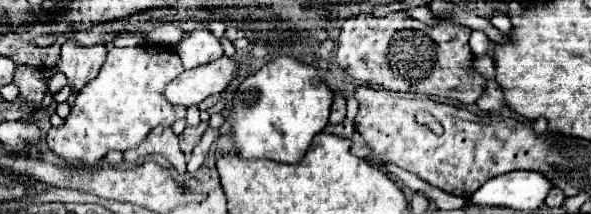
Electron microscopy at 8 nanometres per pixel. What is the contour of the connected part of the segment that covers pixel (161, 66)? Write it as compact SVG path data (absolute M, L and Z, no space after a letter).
M139 45L133 49L119 49L113 47L107 55L107 61L103 63L99 75L89 81L75 97L75 103L71 107L71 113L67 115L65 123L61 127L51 127L47 133L47 145L65 161L75 167L95 167L101 163L101 159L109 151L125 151L131 147L137 147L145 135L157 127L171 127L177 119L185 117L185 107L175 107L163 99L163 87L175 79L183 71L183 65L179 63L177 53L161 49L157 45Z

